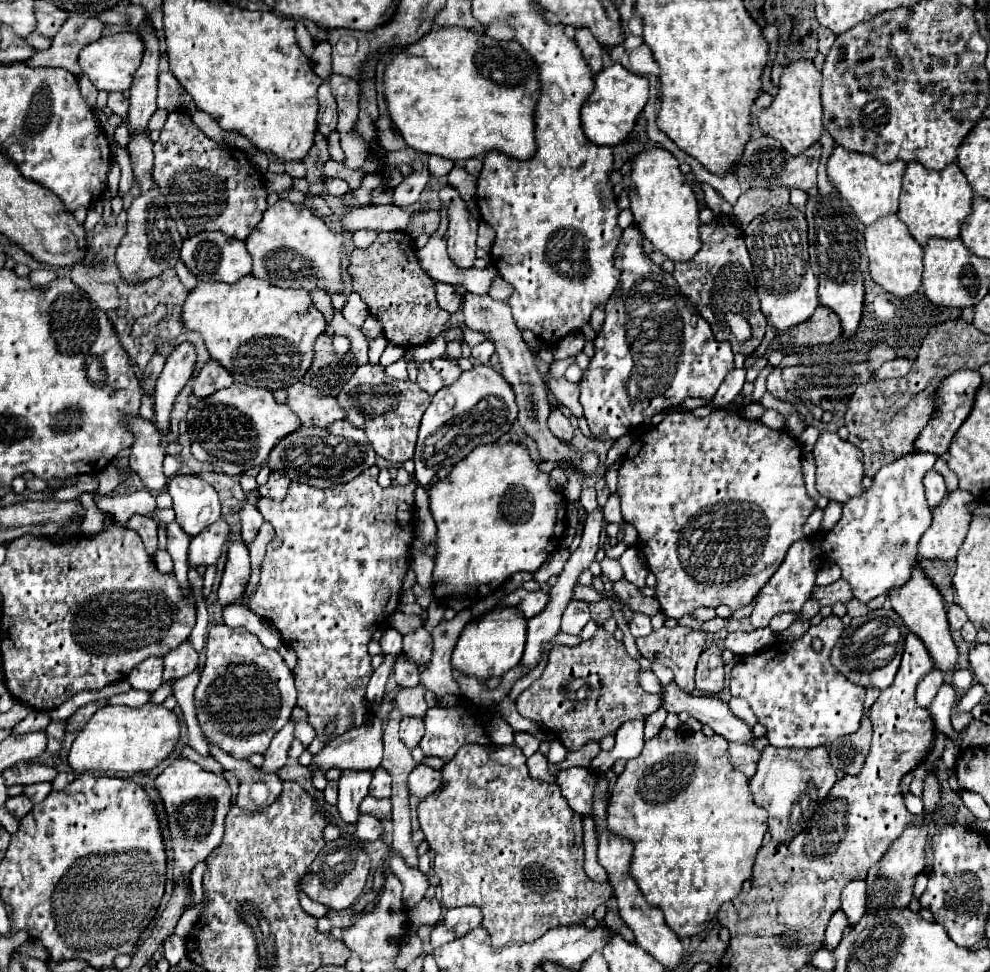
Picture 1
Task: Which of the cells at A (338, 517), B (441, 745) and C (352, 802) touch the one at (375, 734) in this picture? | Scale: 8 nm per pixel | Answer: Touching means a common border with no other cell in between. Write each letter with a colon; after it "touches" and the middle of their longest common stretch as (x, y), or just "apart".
A: touches (351, 728)
B: apart
C: touches (358, 771)

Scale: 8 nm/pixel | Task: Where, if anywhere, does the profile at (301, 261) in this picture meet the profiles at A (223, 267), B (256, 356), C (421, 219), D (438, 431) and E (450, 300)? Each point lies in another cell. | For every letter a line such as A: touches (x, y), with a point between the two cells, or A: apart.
A: touches (250, 256)
B: touches (279, 286)
C: apart
D: apart
E: apart

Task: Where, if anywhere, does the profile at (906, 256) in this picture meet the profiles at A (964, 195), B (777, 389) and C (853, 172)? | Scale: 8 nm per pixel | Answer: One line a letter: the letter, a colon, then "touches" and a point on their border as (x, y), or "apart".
A: touches (909, 230)
B: apart
C: touches (880, 218)

